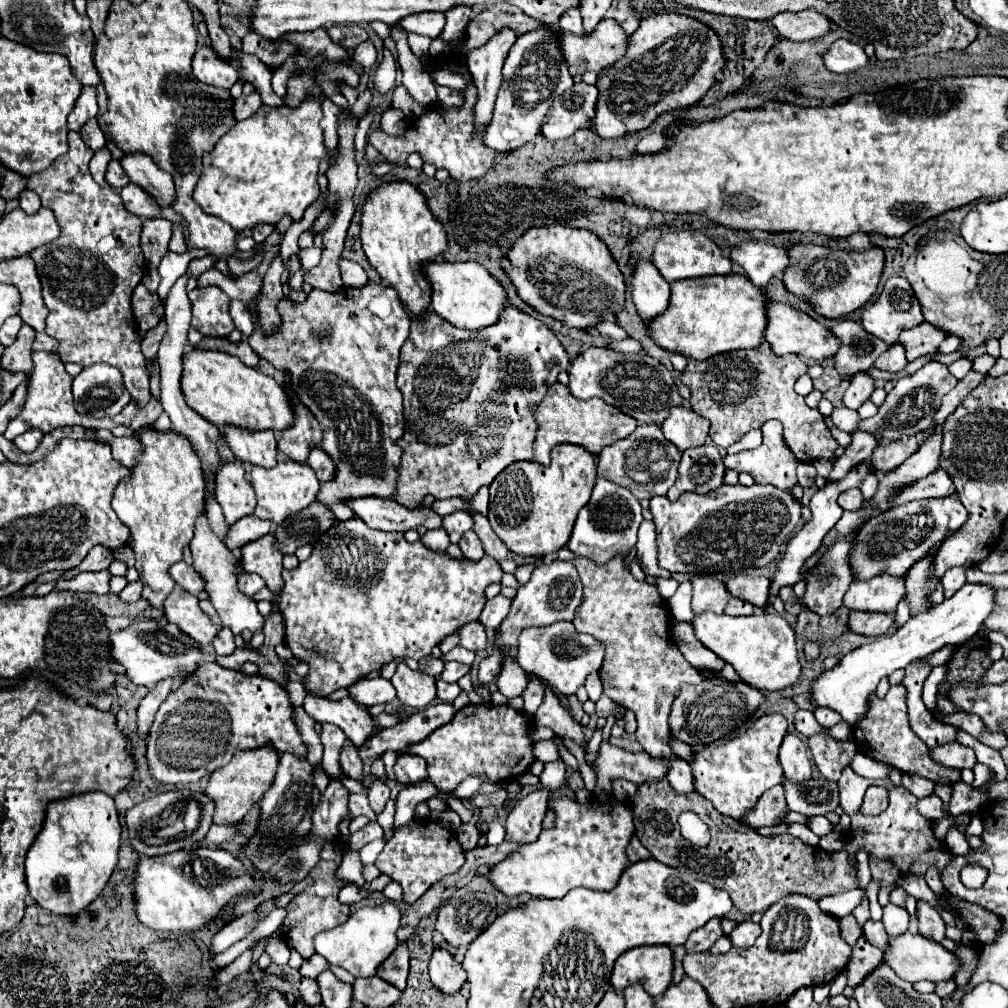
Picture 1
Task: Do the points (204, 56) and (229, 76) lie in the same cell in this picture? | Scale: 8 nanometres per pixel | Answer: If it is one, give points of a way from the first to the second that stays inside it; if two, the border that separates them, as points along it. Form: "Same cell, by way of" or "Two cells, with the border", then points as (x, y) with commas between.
Same cell, by way of (215, 63)

